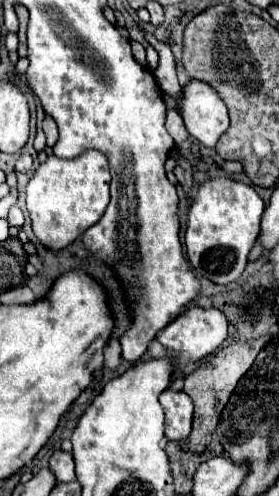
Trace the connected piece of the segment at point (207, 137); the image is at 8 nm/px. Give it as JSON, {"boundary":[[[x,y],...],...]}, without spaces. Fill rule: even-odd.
{"boundary":[[[191,81],[183,89],[179,113],[189,135],[193,135],[205,147],[215,147],[229,125],[229,115],[223,99],[211,85],[201,81]]]}

